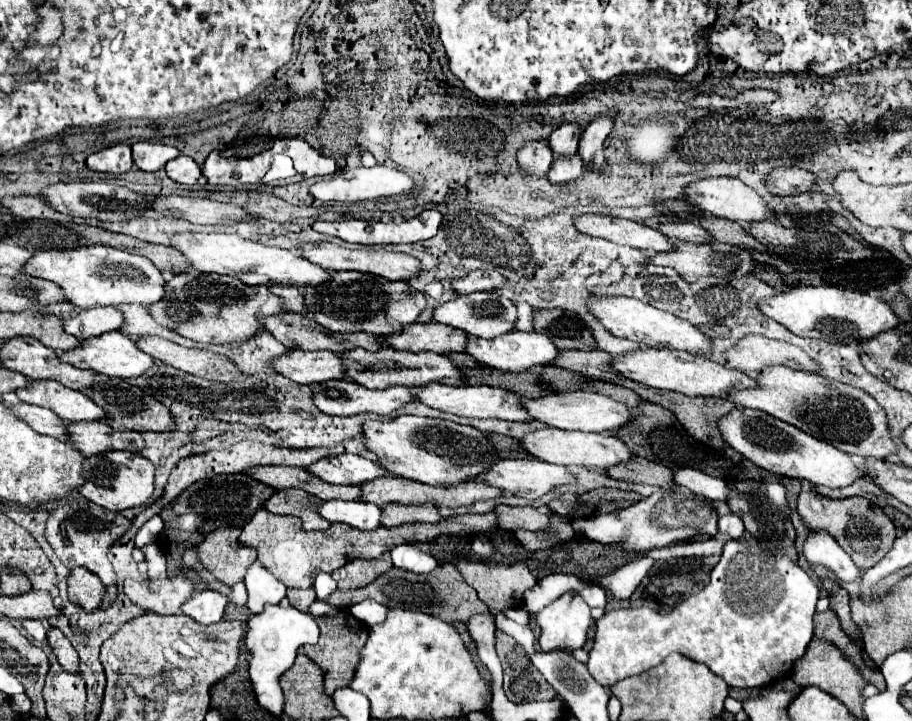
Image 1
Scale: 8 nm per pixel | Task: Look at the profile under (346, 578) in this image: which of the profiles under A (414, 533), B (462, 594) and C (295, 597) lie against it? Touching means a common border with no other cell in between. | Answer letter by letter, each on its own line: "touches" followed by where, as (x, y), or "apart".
A: touches (359, 558)
B: touches (366, 584)
C: apart

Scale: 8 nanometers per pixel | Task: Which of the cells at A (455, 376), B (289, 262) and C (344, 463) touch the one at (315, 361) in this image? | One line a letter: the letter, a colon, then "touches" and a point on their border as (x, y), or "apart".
A: touches (345, 365)
B: apart
C: apart

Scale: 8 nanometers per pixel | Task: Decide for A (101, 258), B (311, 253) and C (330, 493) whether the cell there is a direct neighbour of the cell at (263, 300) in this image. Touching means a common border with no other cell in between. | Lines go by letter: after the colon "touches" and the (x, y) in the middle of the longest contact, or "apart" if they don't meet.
A: touches (160, 298)
B: apart
C: apart

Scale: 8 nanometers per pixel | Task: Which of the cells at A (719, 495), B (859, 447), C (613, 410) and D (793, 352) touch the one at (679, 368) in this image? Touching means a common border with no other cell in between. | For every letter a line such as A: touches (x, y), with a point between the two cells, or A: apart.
A: apart
B: touches (746, 389)
C: apart
D: touches (745, 372)

